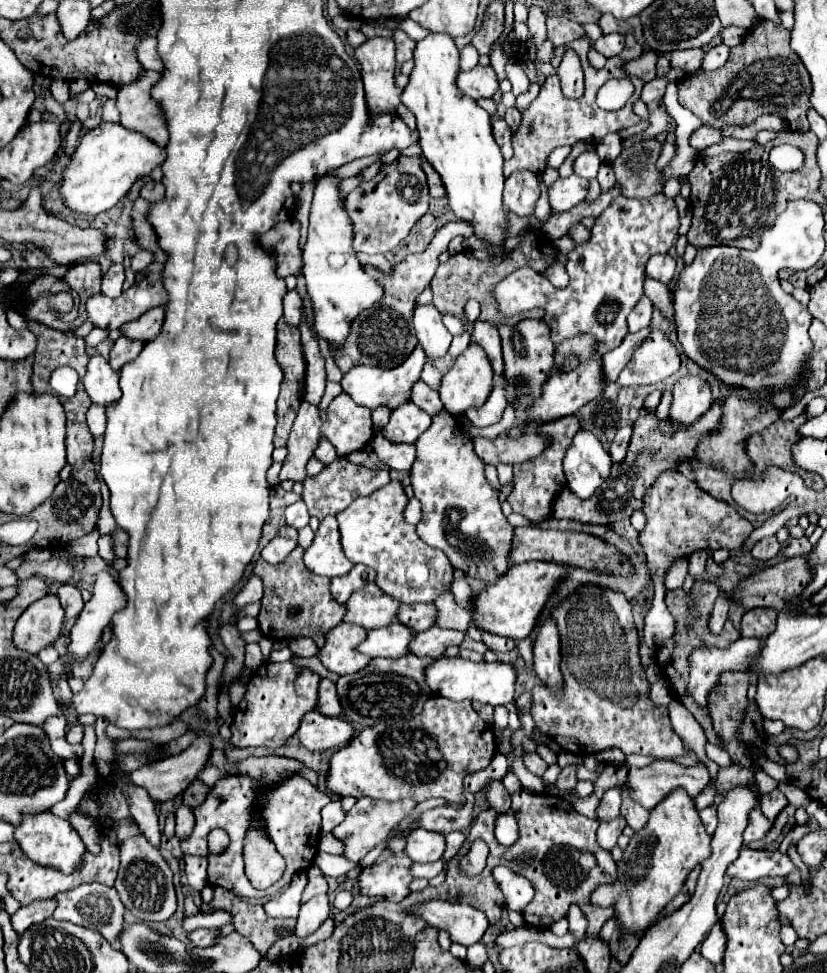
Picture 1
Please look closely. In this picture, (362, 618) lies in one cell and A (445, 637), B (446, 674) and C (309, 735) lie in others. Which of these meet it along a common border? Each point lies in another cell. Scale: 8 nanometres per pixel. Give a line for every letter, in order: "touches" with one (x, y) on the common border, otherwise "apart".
A: apart
B: apart
C: apart

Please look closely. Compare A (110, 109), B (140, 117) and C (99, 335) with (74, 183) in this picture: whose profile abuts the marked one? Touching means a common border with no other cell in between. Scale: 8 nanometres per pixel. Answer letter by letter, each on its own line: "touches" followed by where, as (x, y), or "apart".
A: touches (110, 122)
B: touches (141, 133)
C: apart

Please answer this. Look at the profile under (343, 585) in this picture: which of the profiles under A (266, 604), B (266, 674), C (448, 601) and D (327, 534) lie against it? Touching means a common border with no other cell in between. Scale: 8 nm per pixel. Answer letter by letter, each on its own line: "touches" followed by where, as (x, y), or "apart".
A: touches (331, 594)
B: apart
C: apart
D: touches (343, 574)

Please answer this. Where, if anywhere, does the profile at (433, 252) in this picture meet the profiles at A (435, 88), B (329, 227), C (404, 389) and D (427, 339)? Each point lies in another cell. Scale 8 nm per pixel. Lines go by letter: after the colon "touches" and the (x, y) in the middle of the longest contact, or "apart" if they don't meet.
A: touches (468, 223)
B: touches (377, 281)
C: touches (382, 367)
D: touches (413, 326)

